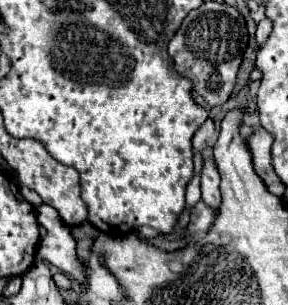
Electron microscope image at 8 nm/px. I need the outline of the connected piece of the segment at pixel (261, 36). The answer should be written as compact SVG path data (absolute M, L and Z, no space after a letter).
M264 18L260 24L258 24L258 28L256 28L255 39L256 44L258 46L262 46L266 40L268 40L268 36L270 36L270 32L272 32L272 20L268 20L268 18Z

